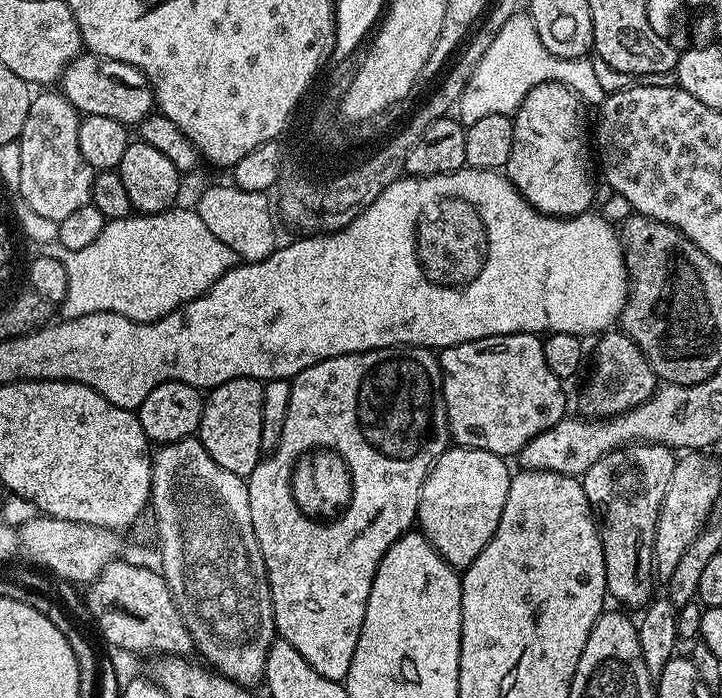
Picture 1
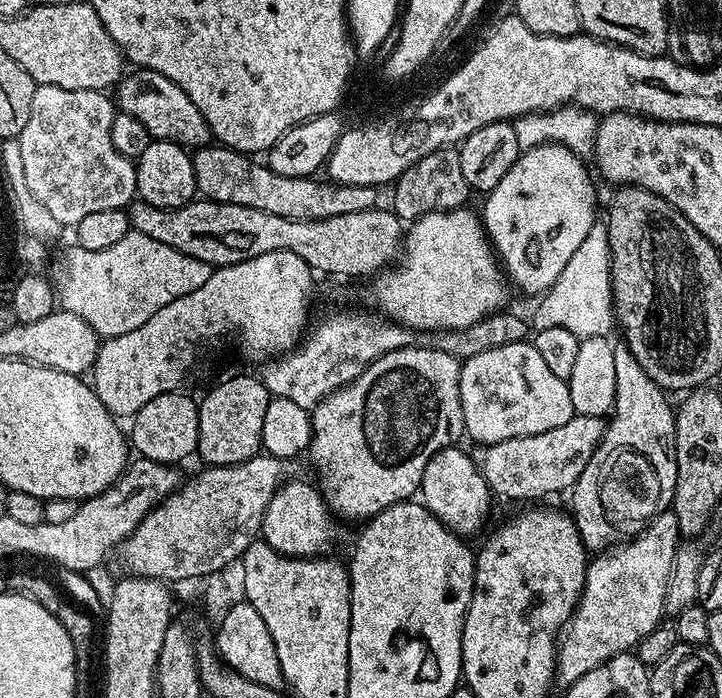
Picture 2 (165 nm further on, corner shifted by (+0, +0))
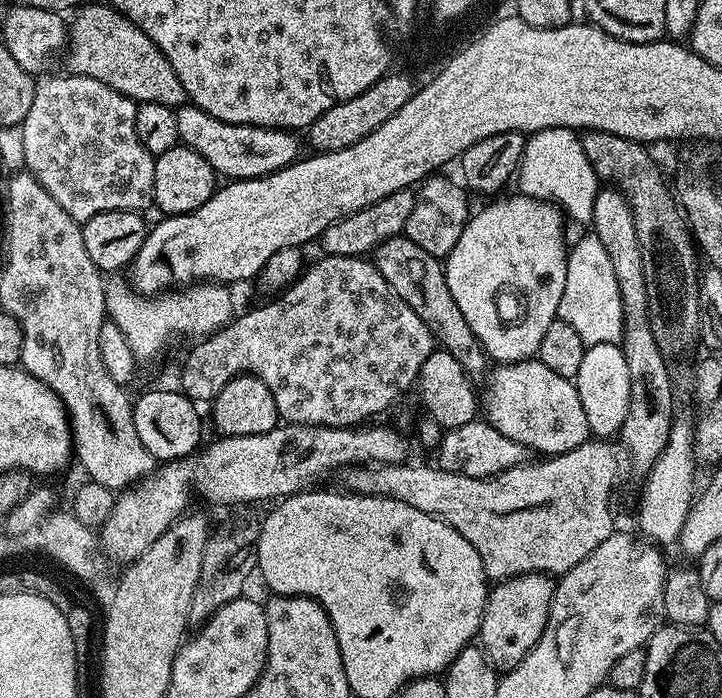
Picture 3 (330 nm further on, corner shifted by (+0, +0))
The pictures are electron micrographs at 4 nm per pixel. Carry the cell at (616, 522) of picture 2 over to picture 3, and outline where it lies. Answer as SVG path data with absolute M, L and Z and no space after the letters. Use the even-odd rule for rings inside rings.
M601 187L600 193L594 198L594 214L590 228L602 242L603 249L614 264L624 307L622 349L630 374L630 404L625 424L618 433L618 440L625 449L628 447L632 451L632 460L638 467L649 470L662 454L662 450L666 450L666 442L670 438L674 415L672 372L668 369L669 361L664 351L660 349L658 342L654 342L654 334L648 321L646 270L642 270L642 246L638 246L638 226L634 222L630 202L619 188Z

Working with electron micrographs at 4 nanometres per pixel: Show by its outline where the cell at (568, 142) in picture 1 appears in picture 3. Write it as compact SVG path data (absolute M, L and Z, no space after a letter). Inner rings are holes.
M513 194L513 196L506 197L505 200L498 200L494 204L488 205L481 212L473 211L465 223L461 237L458 238L458 242L454 243L454 248L443 261L446 286L450 286L450 294L454 294L454 302L458 302L458 310L462 310L462 318L466 318L466 326L470 326L470 330L474 330L489 361L496 364L513 364L519 360L531 360L539 353L542 338L545 336L550 322L557 320L558 304L562 299L563 290L566 289L567 260L570 248L567 243L564 245L564 224L566 225L565 217L555 203Z

